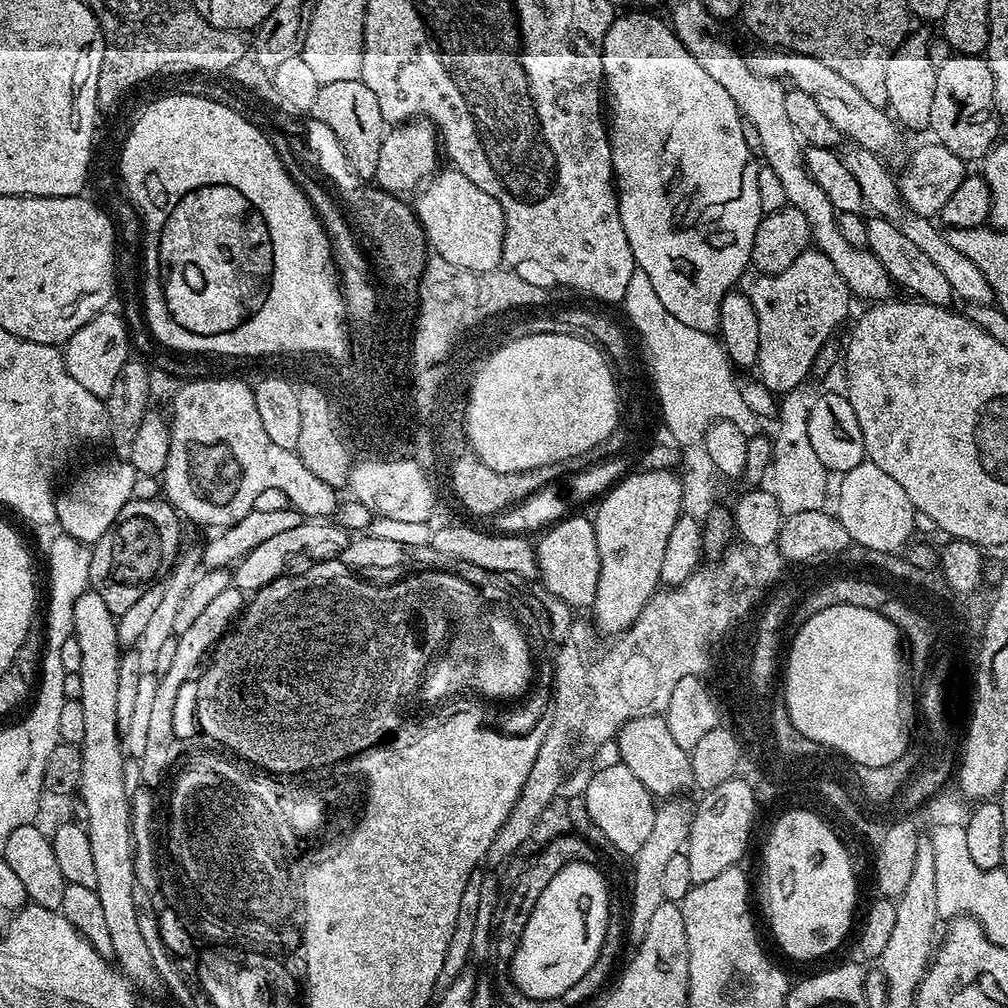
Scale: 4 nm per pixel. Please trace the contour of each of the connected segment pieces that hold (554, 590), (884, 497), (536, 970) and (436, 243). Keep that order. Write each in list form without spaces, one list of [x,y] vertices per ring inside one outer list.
[[[568,516],[551,525],[540,537],[535,549],[537,573],[539,580],[542,580],[543,591],[564,601],[574,610],[591,607],[599,578],[599,556],[593,521],[589,517]]]
[[[865,460],[841,475],[838,502],[834,514],[848,534],[849,541],[878,553],[897,553],[915,533],[915,508],[909,495],[890,474],[879,469],[876,463]]]
[[[584,860],[561,863],[559,867],[537,898],[534,910],[528,913],[522,942],[510,961],[511,983],[535,1000],[553,1000],[566,994],[594,966],[607,934],[610,894],[603,874]]]
[[[447,171],[433,175],[414,196],[415,212],[425,228],[431,251],[446,258],[446,262],[454,262],[454,266],[462,266],[466,270],[497,271],[504,259],[504,208],[497,200],[490,198],[486,190],[478,190],[478,186],[474,186],[474,182],[470,182],[470,178],[461,172]]]

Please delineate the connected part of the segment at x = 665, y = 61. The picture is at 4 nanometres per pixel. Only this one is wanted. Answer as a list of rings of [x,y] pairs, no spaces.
[[[628,12],[625,16],[617,15],[613,19],[610,30],[606,30],[606,38],[602,46],[602,70],[606,85],[606,104],[610,109],[610,127],[608,141],[612,151],[612,171],[616,185],[616,195],[620,197],[620,217],[622,230],[626,230],[626,238],[630,242],[630,250],[636,259],[636,267],[650,278],[650,286],[654,286],[654,294],[662,301],[662,306],[678,318],[685,326],[694,326],[694,330],[715,333],[720,327],[720,307],[722,298],[727,292],[737,287],[736,279],[749,267],[754,246],[754,234],[760,225],[761,210],[758,202],[758,170],[761,165],[754,162],[748,164],[750,153],[746,146],[746,138],[742,138],[742,119],[738,106],[734,106],[734,98],[714,82],[702,66],[698,66],[698,58],[682,46],[675,32],[667,23],[664,24],[656,16],[648,12]]]

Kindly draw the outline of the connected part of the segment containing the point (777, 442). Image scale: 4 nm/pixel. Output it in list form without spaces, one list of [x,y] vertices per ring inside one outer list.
[[[807,380],[781,395],[776,415],[775,434],[772,434],[772,461],[770,473],[765,477],[766,490],[778,503],[781,517],[787,518],[808,510],[822,510],[827,504],[829,472],[816,456],[808,438],[807,420],[815,406],[820,388],[815,381]]]

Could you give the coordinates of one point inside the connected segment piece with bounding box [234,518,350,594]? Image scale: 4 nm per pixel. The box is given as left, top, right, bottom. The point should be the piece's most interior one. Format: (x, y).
(317, 539)

